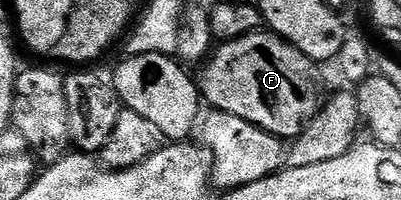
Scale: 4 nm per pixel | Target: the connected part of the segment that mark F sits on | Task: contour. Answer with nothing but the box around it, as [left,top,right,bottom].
[199,33,323,141]

